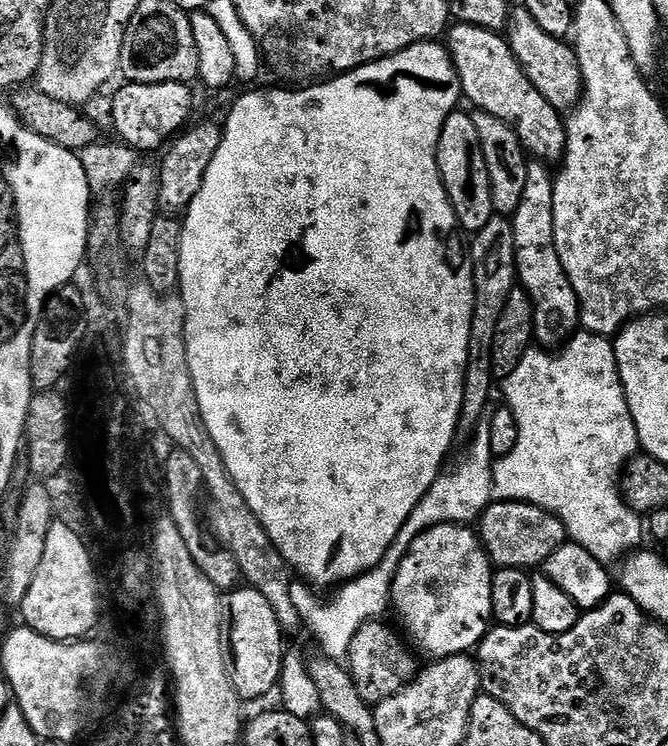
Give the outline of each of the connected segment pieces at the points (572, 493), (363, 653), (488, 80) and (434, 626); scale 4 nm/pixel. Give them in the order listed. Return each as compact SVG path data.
M580 330L559 350L533 346L512 373L503 377L502 384L503 403L518 422L518 442L510 454L492 465L493 497L500 502L521 500L554 514L566 526L568 540L590 550L605 566L637 551L640 539L646 536L646 524L621 496L620 477L622 466L641 451L641 446L618 374L613 341Z
M372 620L366 626L362 626L362 630L358 630L358 634L354 636L346 661L346 666L354 678L354 686L358 686L358 694L362 694L365 702L373 706L398 694L398 690L415 680L418 671L417 653L409 647L405 637L395 627L392 629L384 623Z
M453 23L446 32L446 47L452 56L452 65L460 79L460 91L473 109L502 118L518 134L525 152L545 162L563 161L566 150L566 120L526 78L518 58L512 53L507 39L501 33L491 32L473 24Z
M439 524L414 538L392 587L391 607L394 612L396 608L403 635L432 660L471 653L493 623L493 571L483 542L471 527Z

